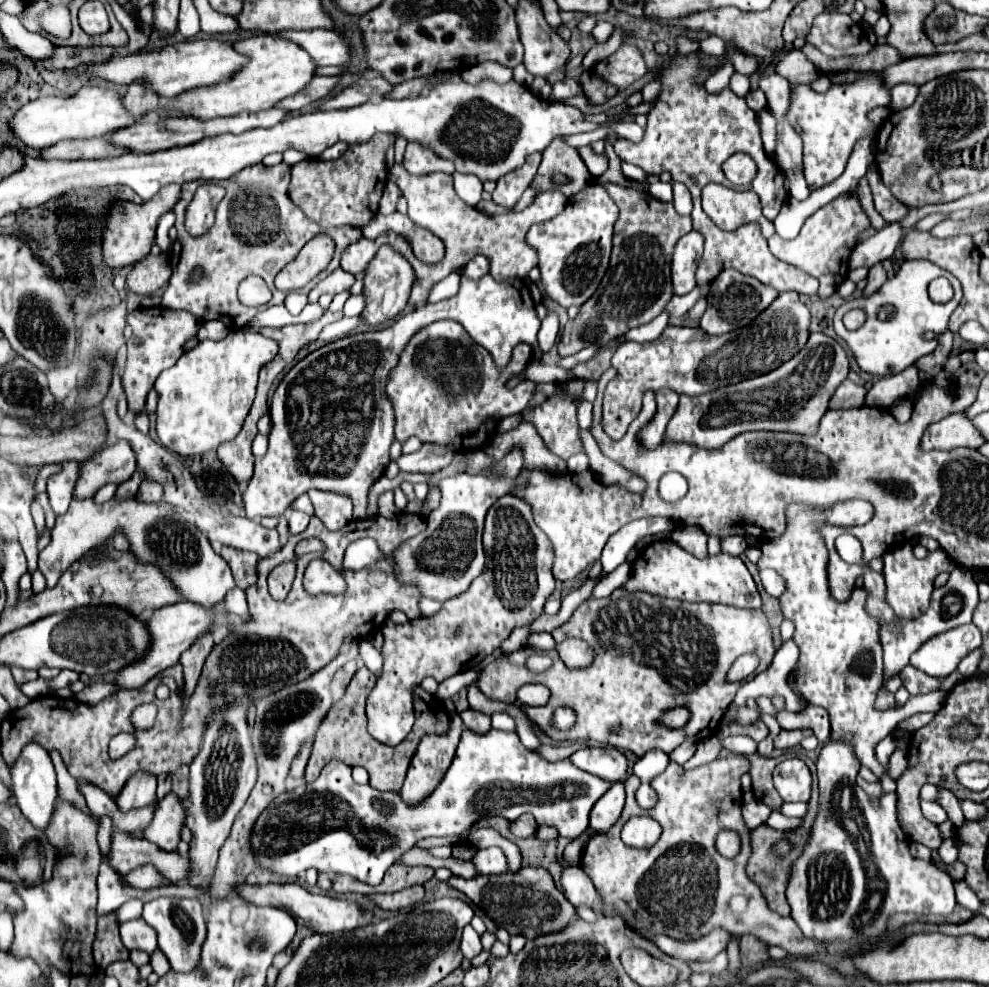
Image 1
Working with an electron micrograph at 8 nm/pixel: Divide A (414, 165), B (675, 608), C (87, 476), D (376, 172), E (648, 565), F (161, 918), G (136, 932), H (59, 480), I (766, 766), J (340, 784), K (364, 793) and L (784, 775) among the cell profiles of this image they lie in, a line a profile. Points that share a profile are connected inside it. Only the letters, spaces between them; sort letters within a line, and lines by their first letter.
A
B
C
D
E
F
G
H
I
J K
L

